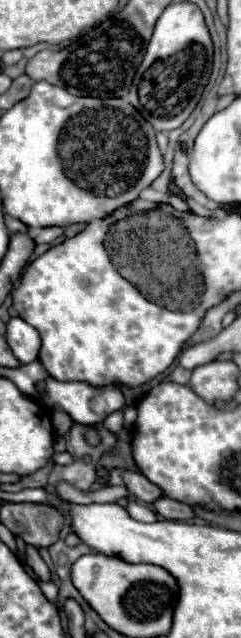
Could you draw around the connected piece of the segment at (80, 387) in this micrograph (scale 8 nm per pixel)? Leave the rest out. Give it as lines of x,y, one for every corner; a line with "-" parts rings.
47,378
47,406
61,406
75,422
93,426
125,406
125,396
115,384
91,386
87,382
59,382

